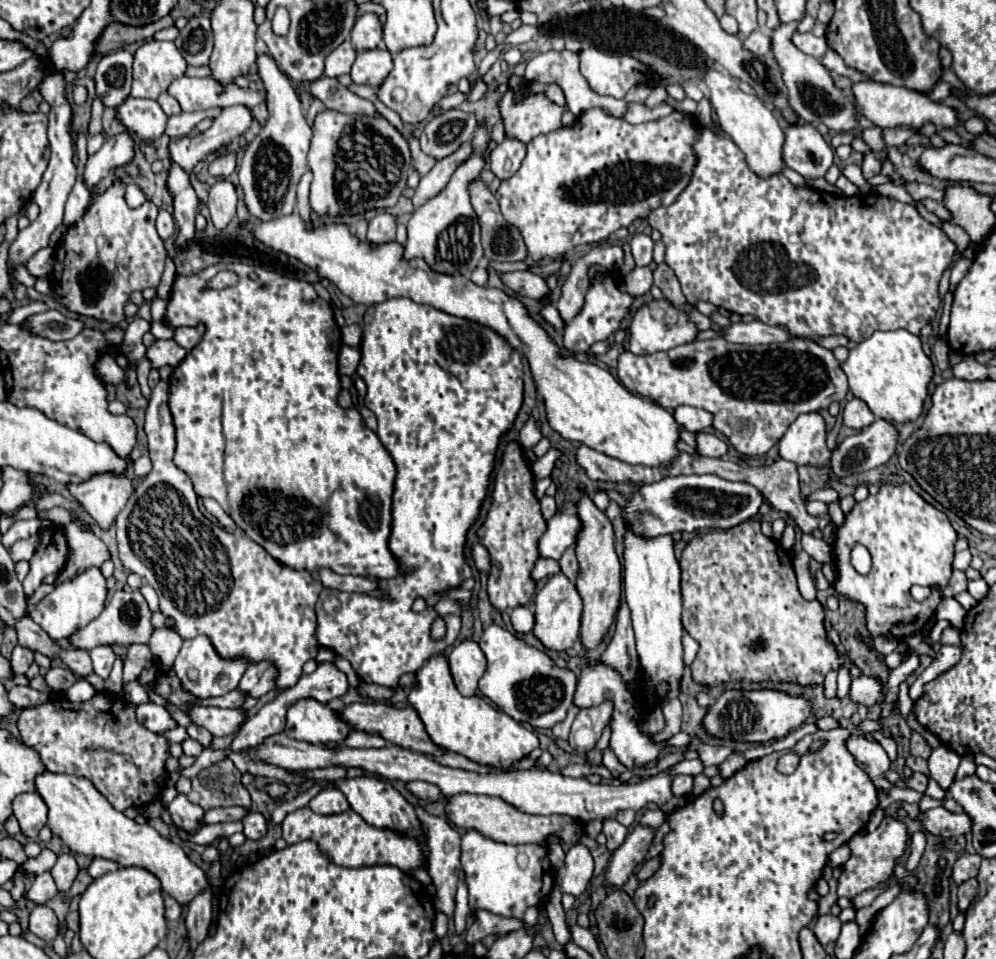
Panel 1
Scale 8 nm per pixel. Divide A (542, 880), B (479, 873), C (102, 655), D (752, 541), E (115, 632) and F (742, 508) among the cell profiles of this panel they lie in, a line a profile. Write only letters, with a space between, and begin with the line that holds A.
A B
C
D
E
F

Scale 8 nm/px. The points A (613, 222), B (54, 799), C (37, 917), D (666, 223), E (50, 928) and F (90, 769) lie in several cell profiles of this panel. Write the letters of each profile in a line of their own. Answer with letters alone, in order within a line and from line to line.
A
B
C E
D
F

